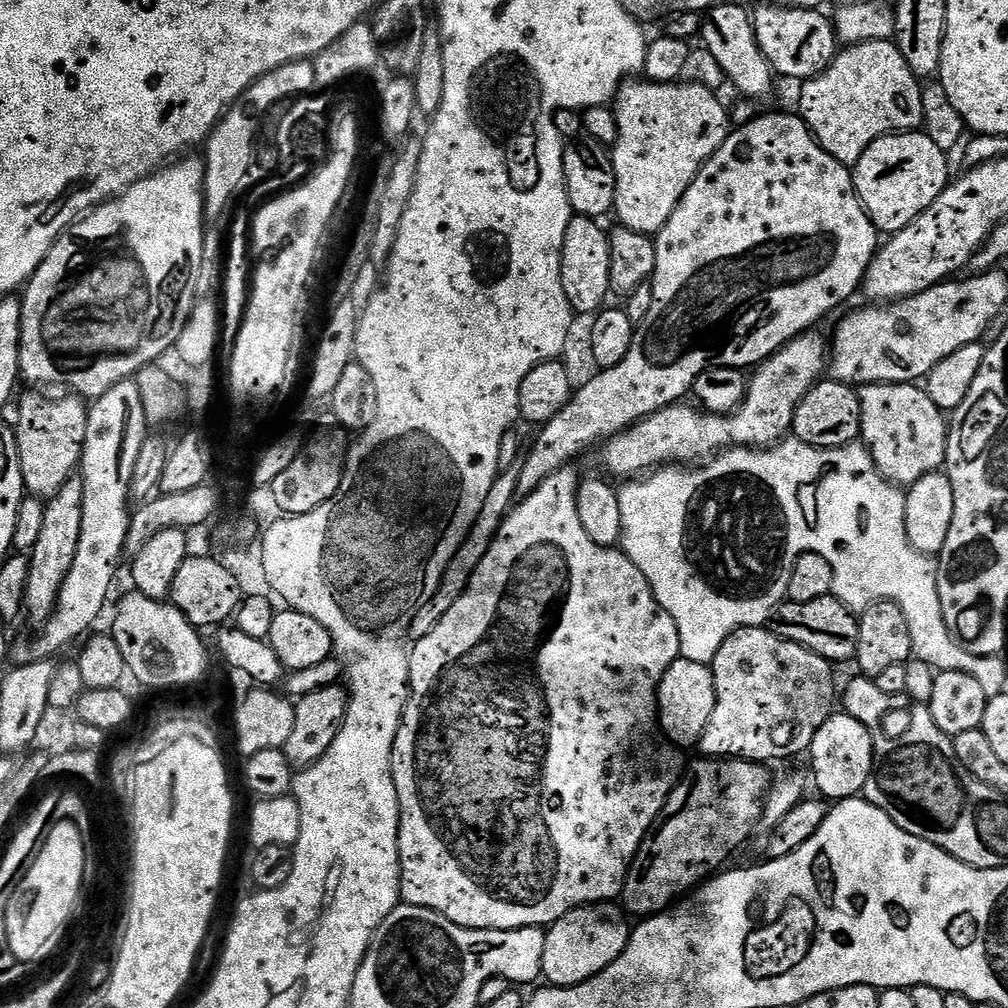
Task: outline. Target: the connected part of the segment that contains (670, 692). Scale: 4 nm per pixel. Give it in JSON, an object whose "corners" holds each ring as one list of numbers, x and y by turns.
{"corners":[[683,658,674,661,670,670,666,670,656,692,660,731,676,745,677,749,695,749,706,730,706,722,710,722,710,714,714,714,715,701,714,678,709,665,690,662]]}

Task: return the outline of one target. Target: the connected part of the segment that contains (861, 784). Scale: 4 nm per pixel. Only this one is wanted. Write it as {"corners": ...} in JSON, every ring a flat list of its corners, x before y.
{"corners":[[843,710,837,711,829,720,822,722,822,730,814,734,810,757,812,756,811,779,823,799,839,802,859,797,863,793,878,751,877,745,872,745,872,740,873,732,862,722,858,722,858,718]]}

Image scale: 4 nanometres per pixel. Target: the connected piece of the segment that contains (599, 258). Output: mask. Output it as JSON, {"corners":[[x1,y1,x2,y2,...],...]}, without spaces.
{"corners":[[573,215,570,226,566,226,566,238,562,242,560,273,562,290,570,302,573,313,592,312,596,314,605,307,612,287,610,286,610,242,609,233,599,228,597,221,590,216]]}

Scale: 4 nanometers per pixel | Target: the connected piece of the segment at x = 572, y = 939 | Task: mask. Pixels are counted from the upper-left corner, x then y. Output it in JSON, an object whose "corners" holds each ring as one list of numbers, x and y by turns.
{"corners":[[601,902,576,908,545,931,546,950,542,950,542,976,551,987,573,988,584,984,606,970,606,966,610,966,620,957,622,950,626,950,630,935,629,917,623,907,616,906,612,902]]}

